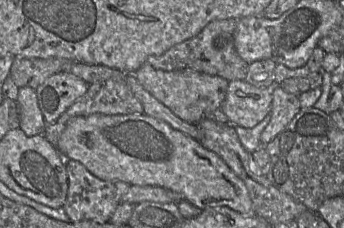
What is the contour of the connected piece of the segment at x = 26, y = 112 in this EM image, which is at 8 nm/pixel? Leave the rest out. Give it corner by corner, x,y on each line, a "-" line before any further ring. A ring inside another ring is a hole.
21,87
16,102
20,118
19,128
30,137
43,134
47,123
38,103
36,90

